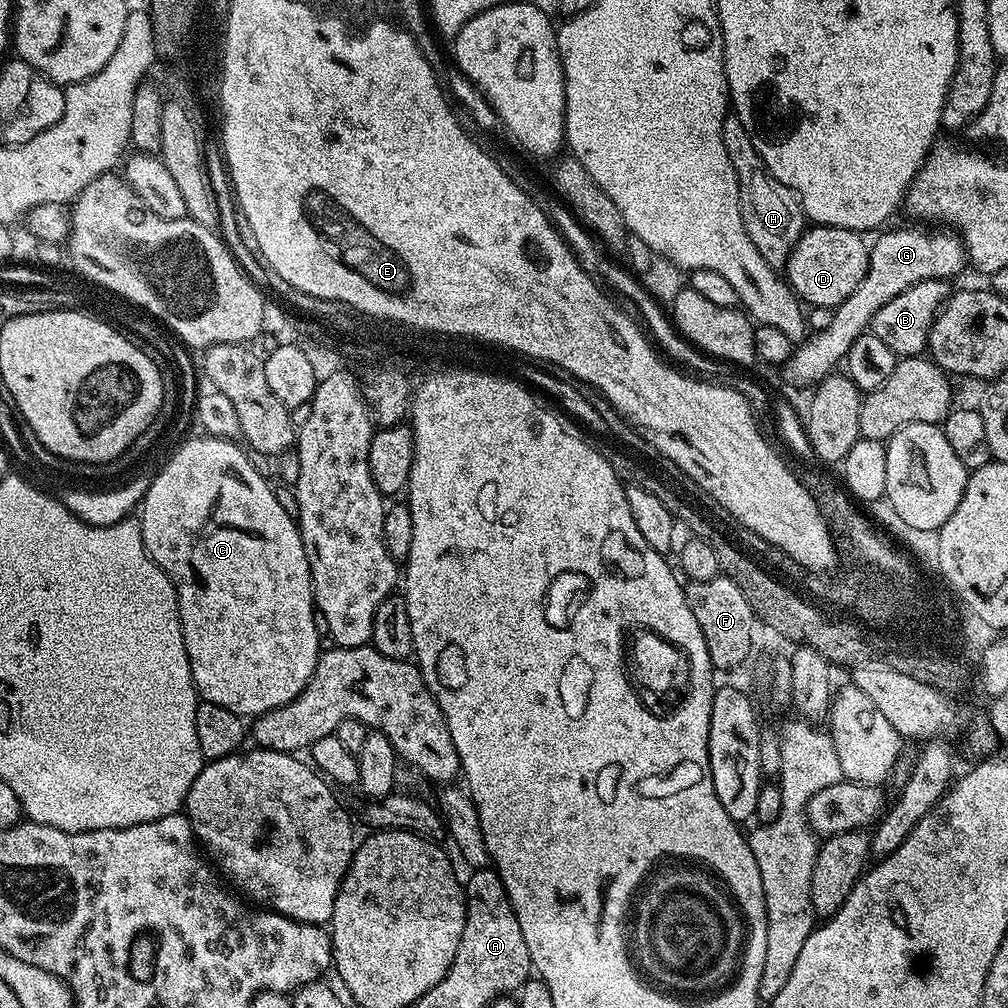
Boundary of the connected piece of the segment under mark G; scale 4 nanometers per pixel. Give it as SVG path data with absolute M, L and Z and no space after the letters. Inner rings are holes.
M912 227L916 228L896 228L893 232L884 230L877 235L881 236L877 238L876 245L874 243L871 245L868 254L868 269L858 286L858 290L854 290L854 294L850 294L850 298L843 300L834 309L834 322L830 326L826 326L826 330L812 332L793 351L791 358L789 358L786 371L788 371L788 376L794 383L814 386L829 375L835 369L832 367L835 364L839 365L844 357L848 355L850 346L854 346L854 338L858 338L862 333L869 331L874 314L878 314L878 310L882 310L882 306L886 306L886 302L890 302L890 298L898 298L898 294L902 294L902 290L906 290L923 280L951 281L951 276L958 275L963 270L964 264L966 268L964 241L960 239L955 231L932 230L936 232L928 233L920 229L923 227Z

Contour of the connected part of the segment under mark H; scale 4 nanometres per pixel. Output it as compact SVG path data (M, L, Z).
M734 114L724 117L722 142L726 146L726 154L730 154L730 162L738 178L740 209L746 234L750 234L750 242L758 246L758 254L766 258L768 265L777 270L783 269L792 248L806 231L804 209L800 207L799 199L789 193L787 186L768 173L746 126Z

